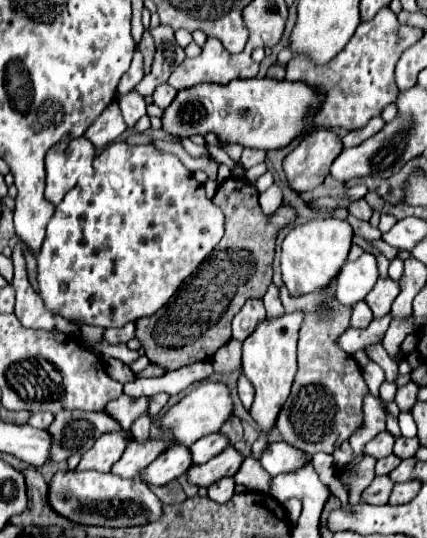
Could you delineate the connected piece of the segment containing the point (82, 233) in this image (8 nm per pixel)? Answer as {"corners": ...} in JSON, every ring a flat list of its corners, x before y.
{"corners":[[110,143,102,149,102,153,94,159,94,175,82,177,74,189,66,193,60,205,56,205,56,211,48,223,46,239,42,243,38,259,38,287,40,297,44,305,50,311,56,311,58,315,82,323,82,325,100,325,104,329,108,327,124,327,128,321,136,321,140,317,156,313,160,307,168,303,168,299,176,293,176,289,182,285,182,281,192,275,192,271,206,259,206,255,218,245,218,241,224,235,224,213,220,207,216,207,204,193,204,187,194,179,194,175,170,153,162,153,152,145,128,145,128,143]]}

